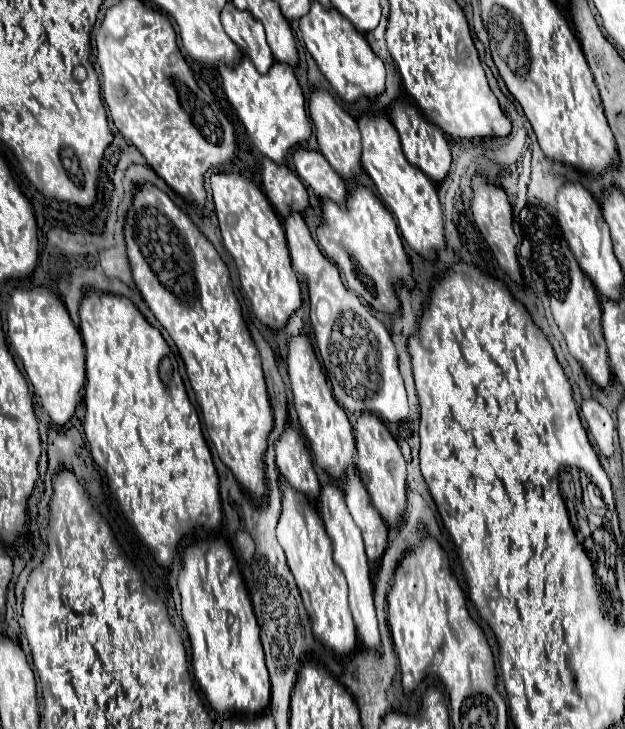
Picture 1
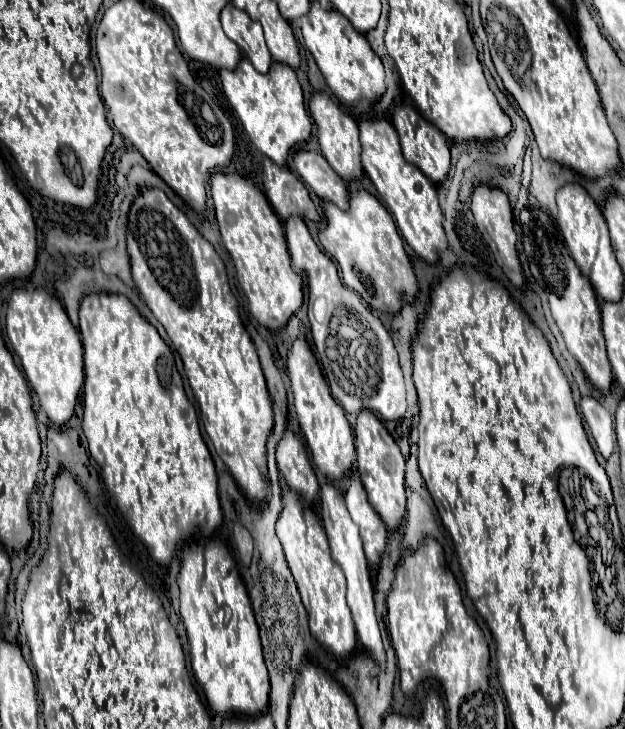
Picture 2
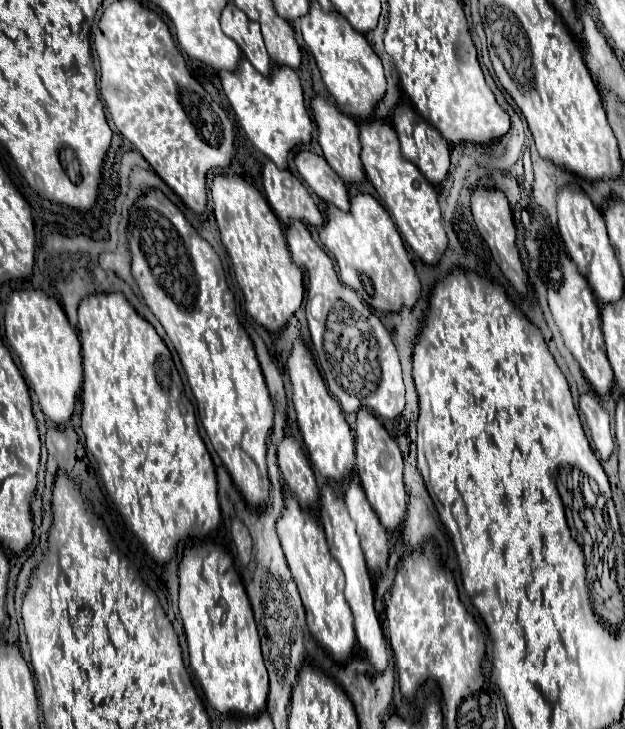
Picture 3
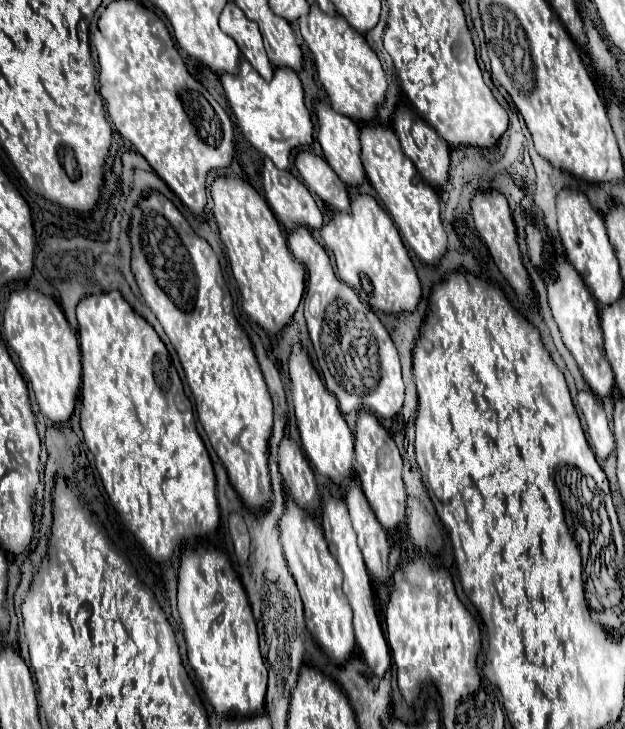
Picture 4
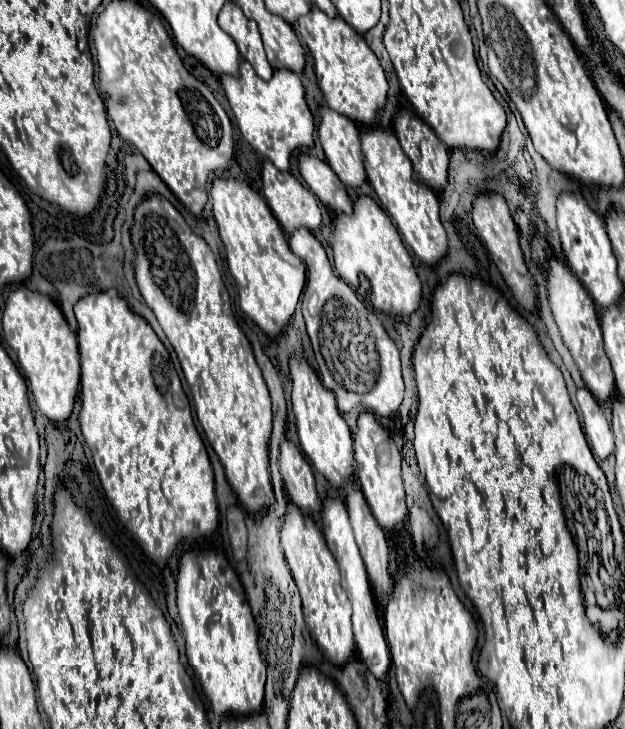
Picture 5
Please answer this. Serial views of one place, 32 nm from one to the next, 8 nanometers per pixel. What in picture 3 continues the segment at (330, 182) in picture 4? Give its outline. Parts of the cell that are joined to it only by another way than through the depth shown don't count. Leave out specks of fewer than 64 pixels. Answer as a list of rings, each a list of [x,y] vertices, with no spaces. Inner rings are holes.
[[[298,152],[294,164],[302,180],[316,192],[318,198],[338,206],[340,210],[350,208],[346,184],[340,180],[340,176],[336,176],[336,172],[332,172],[332,168],[322,156],[314,152]]]

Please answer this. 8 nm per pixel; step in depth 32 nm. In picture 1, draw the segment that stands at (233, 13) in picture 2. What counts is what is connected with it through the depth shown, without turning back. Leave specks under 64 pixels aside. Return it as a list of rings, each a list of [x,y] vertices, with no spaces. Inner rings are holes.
[[[228,2],[222,10],[222,26],[226,34],[240,46],[240,50],[244,50],[250,56],[254,66],[262,72],[268,72],[274,58],[260,20],[252,18],[250,12],[238,10],[232,2]]]

